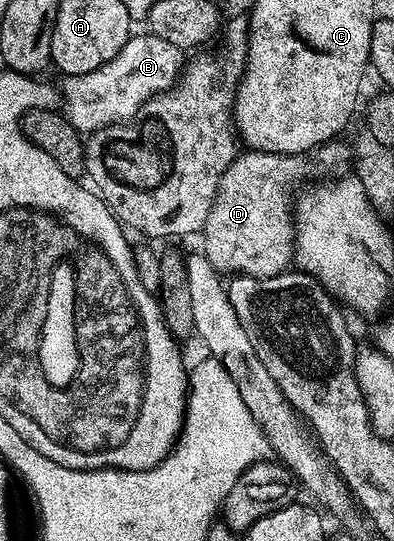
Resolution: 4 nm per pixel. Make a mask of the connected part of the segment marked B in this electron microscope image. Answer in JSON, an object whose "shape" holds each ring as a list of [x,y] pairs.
{"shape":[[[147,31],[139,33],[129,37],[122,51],[118,51],[114,59],[102,63],[102,67],[86,71],[82,75],[63,78],[62,109],[69,123],[81,135],[91,135],[108,125],[132,120],[151,97],[159,97],[160,94],[169,92],[181,76],[182,66],[186,61],[181,49]]]}

